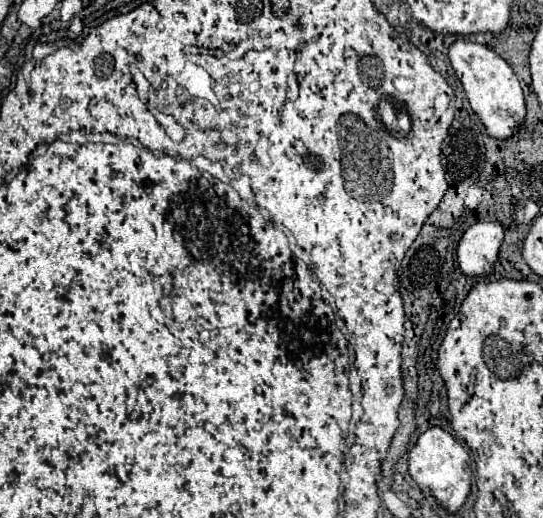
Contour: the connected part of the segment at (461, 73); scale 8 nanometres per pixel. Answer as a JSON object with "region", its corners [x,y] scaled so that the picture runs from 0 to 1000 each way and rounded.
{"region":[[[866,75],[836,79],[825,95],[825,114],[858,176],[866,207],[888,230],[899,257],[913,268],[936,268],[954,249],[954,241],[965,234],[969,222],[965,180],[939,125],[899,91]]]}

